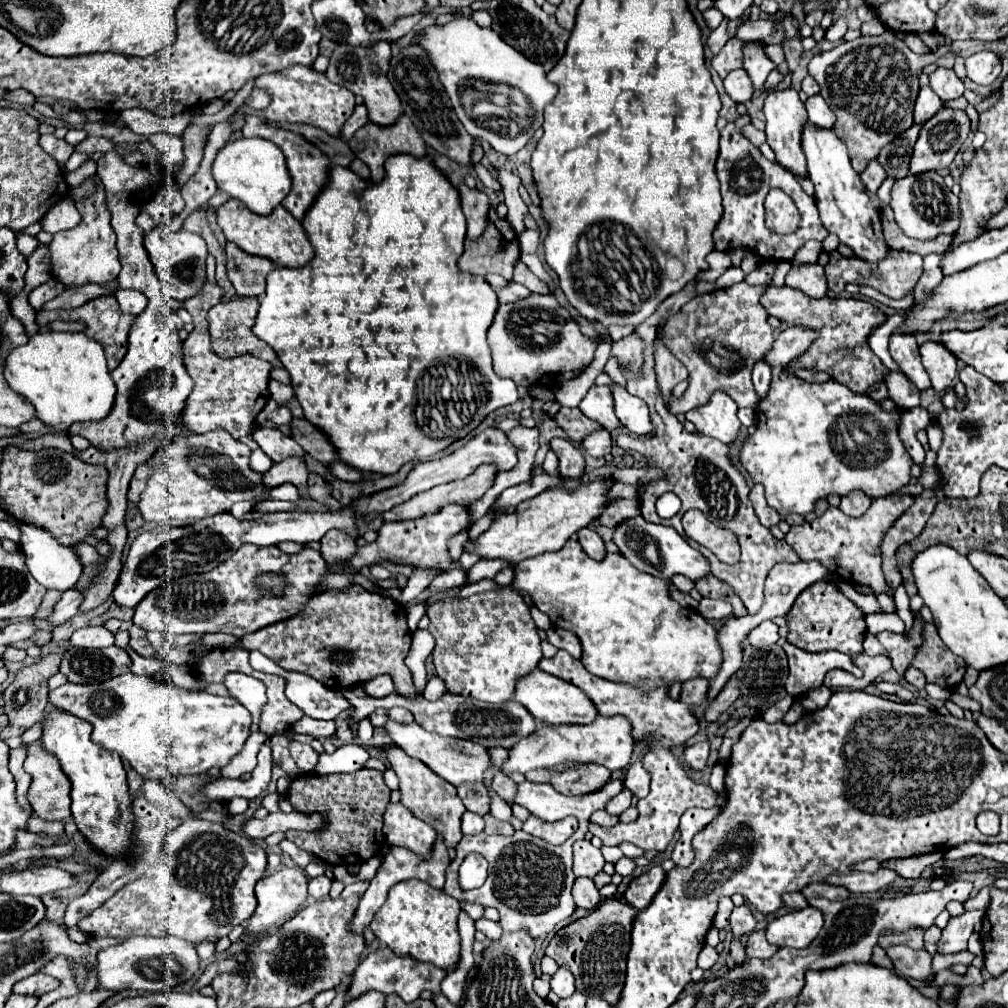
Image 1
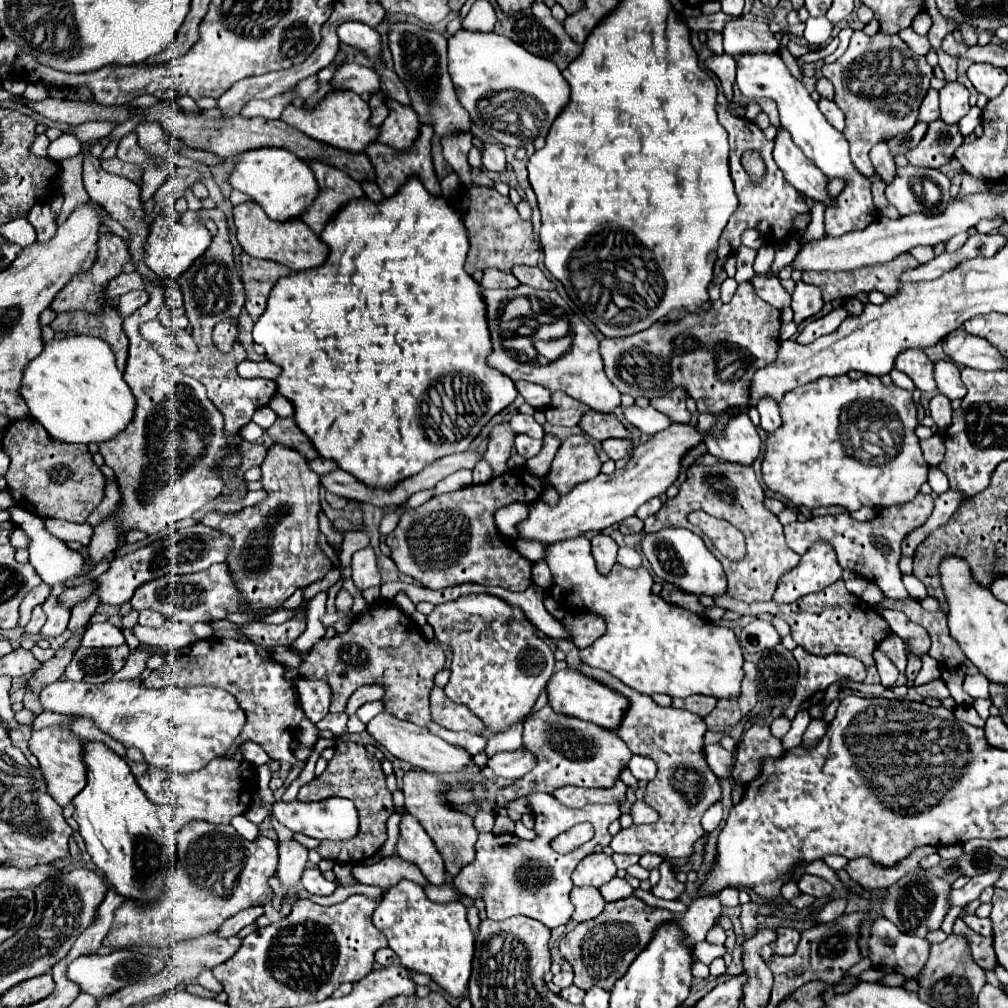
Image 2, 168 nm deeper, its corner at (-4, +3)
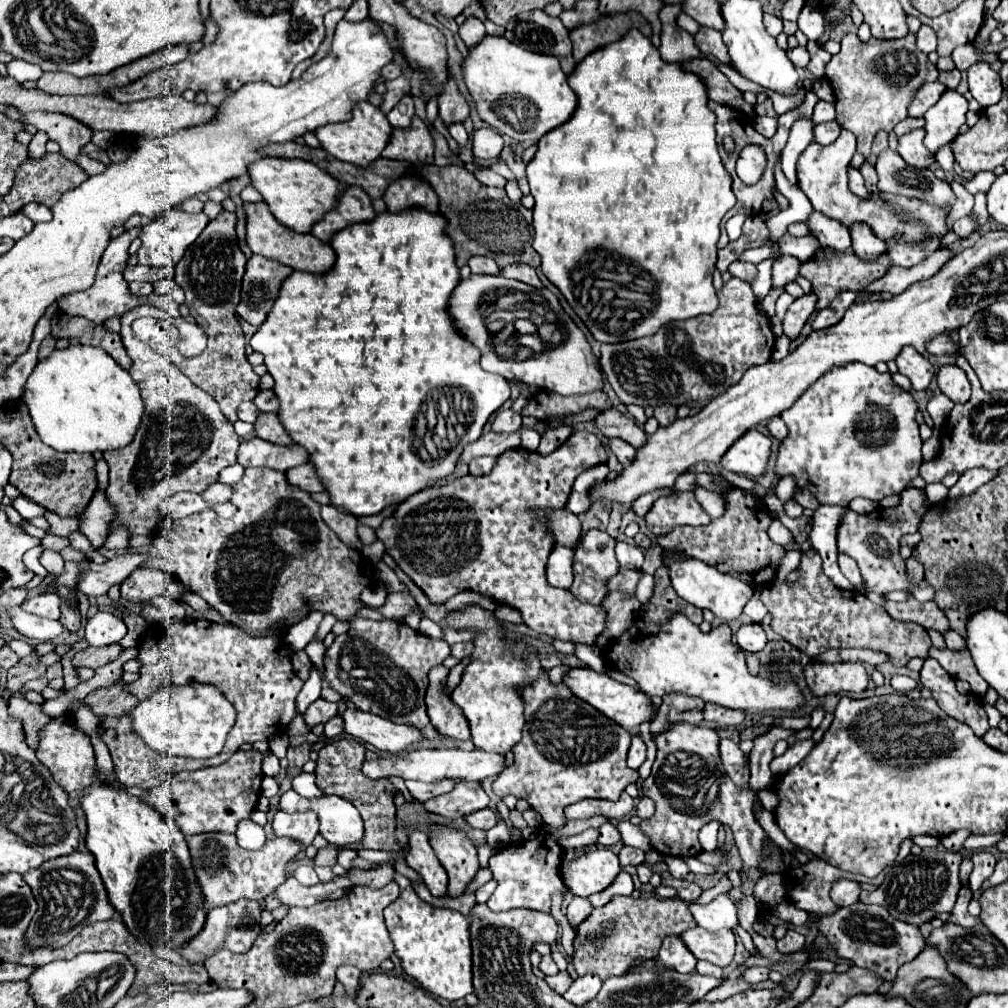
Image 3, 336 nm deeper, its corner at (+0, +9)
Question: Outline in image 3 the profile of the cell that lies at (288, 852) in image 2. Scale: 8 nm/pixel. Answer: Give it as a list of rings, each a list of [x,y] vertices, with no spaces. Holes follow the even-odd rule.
[[[277,811],[273,817],[273,831],[277,837],[287,837],[303,845],[307,849],[315,835],[319,833],[319,821],[315,813],[301,813],[301,815],[289,815],[283,811]]]

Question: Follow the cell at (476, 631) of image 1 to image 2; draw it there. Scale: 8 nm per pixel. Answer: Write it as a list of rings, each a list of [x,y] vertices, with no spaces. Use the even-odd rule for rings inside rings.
[[[467,595],[457,601],[437,605],[429,615],[427,623],[433,625],[435,637],[439,643],[445,643],[453,649],[451,661],[451,679],[445,685],[445,693],[453,703],[465,705],[475,717],[479,717],[487,729],[487,733],[503,733],[515,723],[523,721],[539,695],[543,693],[549,677],[553,675],[555,657],[553,651],[535,635],[537,629],[531,621],[521,613],[519,607],[507,605],[503,599],[493,595]]]

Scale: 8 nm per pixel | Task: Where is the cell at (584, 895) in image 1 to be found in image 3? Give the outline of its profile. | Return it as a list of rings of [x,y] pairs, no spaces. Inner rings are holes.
[[[575,895],[567,907],[567,919],[573,927],[577,927],[585,917],[591,915],[591,911],[593,911],[593,905],[589,903],[589,899]]]

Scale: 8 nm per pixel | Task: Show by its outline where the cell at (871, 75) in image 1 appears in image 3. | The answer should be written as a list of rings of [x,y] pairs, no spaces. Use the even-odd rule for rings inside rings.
[[[855,33],[841,39],[841,51],[829,61],[825,75],[835,91],[837,121],[857,137],[857,151],[863,157],[871,155],[871,141],[877,131],[893,131],[893,127],[907,117],[907,107],[913,101],[913,95],[927,83],[927,71],[935,71],[937,79],[937,67],[915,47],[915,35],[911,33],[893,41],[875,37],[859,41]]]

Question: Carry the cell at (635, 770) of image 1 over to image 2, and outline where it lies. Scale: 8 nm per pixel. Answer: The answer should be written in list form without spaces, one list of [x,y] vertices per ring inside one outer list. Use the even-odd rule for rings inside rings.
[[[633,755],[633,759],[629,761],[629,769],[637,779],[643,779],[643,781],[653,781],[655,771],[657,771],[655,761],[643,755]]]

